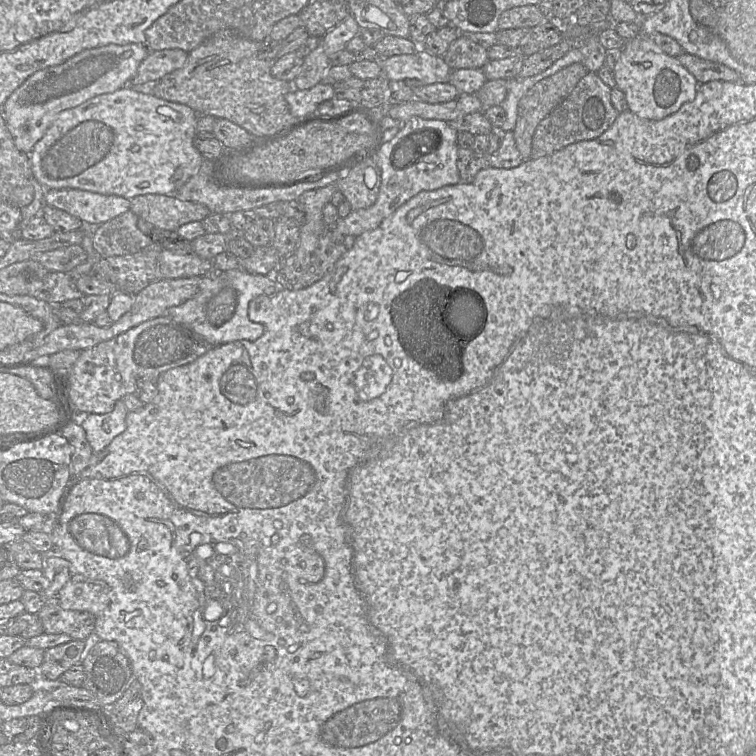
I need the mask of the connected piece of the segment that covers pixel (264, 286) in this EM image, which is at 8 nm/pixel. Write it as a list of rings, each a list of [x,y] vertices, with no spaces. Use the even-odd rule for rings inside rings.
[[[242,268],[212,273],[202,277],[200,289],[192,298],[181,305],[167,309],[164,315],[171,317],[177,323],[189,328],[195,335],[214,345],[214,347],[238,340],[254,341],[264,334],[264,326],[249,319],[249,303],[260,295],[274,294],[279,288],[273,275],[251,274]]]

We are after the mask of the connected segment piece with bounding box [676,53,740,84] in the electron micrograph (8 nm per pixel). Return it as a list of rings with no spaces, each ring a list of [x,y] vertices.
[[[682,53],[676,58],[695,77],[699,84],[709,81],[740,81],[735,70],[720,63],[711,62],[688,53]]]

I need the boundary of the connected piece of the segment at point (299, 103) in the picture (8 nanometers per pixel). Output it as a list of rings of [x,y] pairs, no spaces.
[[[319,83],[308,90],[292,89],[286,95],[290,112],[297,120],[316,115],[318,106],[332,98],[334,86],[327,83]]]

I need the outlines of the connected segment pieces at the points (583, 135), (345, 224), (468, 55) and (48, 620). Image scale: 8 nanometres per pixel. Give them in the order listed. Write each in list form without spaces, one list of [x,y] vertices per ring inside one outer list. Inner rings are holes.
[[[588,71],[568,97],[540,122],[530,157],[538,159],[576,142],[595,139],[612,125],[618,114],[611,102],[611,88],[595,72]]]
[[[412,117],[403,122],[398,132],[393,137],[386,137],[376,152],[375,161],[381,170],[381,185],[374,204],[352,210],[345,218],[338,219],[335,225],[329,226],[335,226],[343,235],[357,237],[377,228],[385,218],[421,191],[460,183],[457,133],[449,123],[442,120]],[[421,129],[432,129],[438,134],[438,146],[426,155],[421,154]]]
[[[460,33],[442,57],[451,70],[482,69],[489,60],[488,49]]]
[[[58,595],[47,599],[37,614],[44,632],[48,634],[67,634],[71,639],[86,640],[95,628],[93,614],[87,611],[63,609]]]

